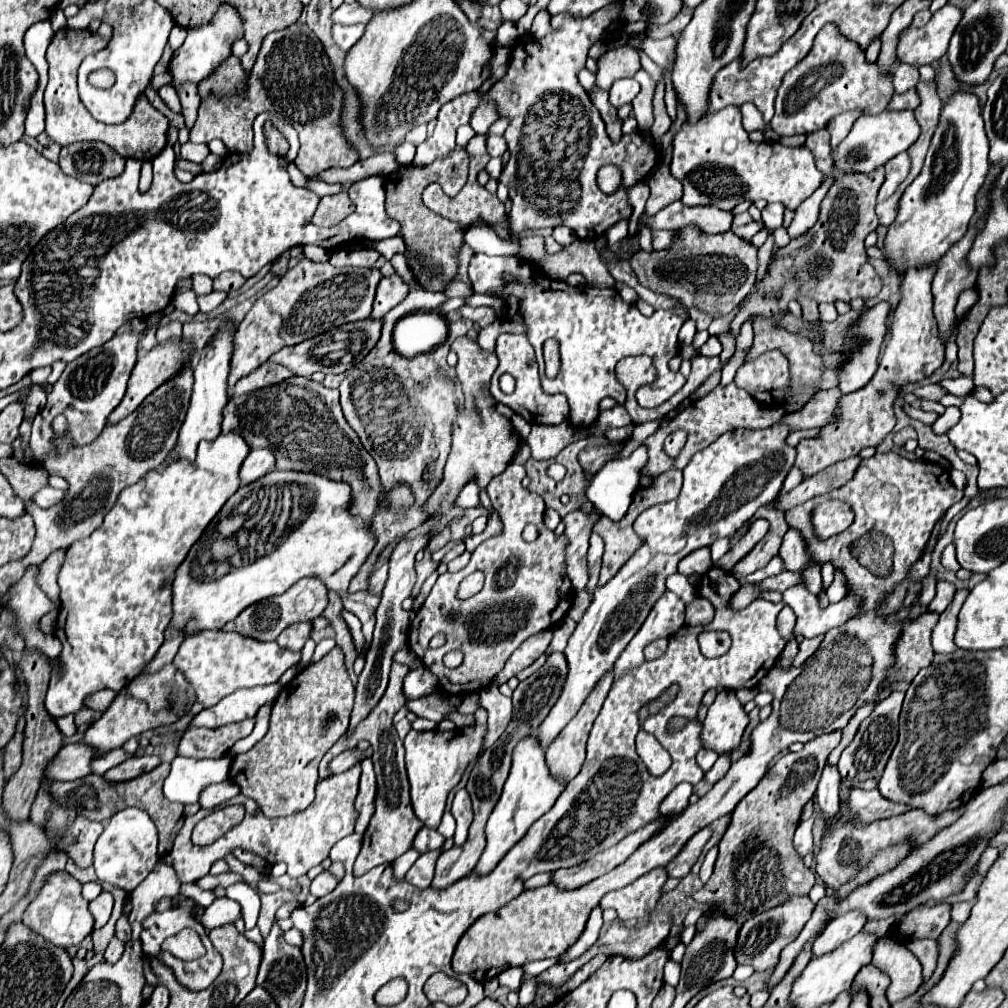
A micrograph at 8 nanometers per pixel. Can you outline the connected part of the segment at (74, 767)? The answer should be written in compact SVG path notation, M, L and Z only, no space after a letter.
M71 743L63 745L61 751L55 755L55 759L47 767L47 777L53 781L73 781L73 779L83 779L93 773L91 761L95 759L95 751L91 745Z

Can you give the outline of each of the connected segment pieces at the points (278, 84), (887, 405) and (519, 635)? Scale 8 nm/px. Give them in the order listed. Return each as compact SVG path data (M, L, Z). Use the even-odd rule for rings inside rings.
M295 23L283 31L267 35L243 93L221 99L211 93L201 101L189 141L209 143L211 139L221 139L229 153L247 153L253 147L253 119L257 113L273 111L289 121L299 133L301 151L295 165L305 177L311 177L331 167L351 167L359 159L357 149L347 143L343 135L341 107L343 89L335 83L331 61L321 41L305 23Z
M919 265L911 267L911 271L905 273L899 289L901 303L893 313L891 339L879 361L875 377L869 381L867 387L841 397L837 423L823 427L819 439L805 439L797 445L795 465L805 473L805 477L811 477L837 461L857 455L863 447L879 445L885 435L889 435L895 427L893 401L897 399L897 387L923 381L945 361L945 347L939 341L939 327L933 315L931 281L935 271L935 265Z
M509 465L505 473L497 475L491 479L491 483L487 485L487 495L491 499L493 509L497 511L497 515L501 517L503 523L503 531L487 541L483 541L471 555L469 565L459 571L459 573L443 573L439 575L437 583L433 585L429 597L425 599L421 611L415 615L411 627L409 627L409 649L423 661L423 665L437 675L439 683L438 687L444 693L453 696L460 694L470 694L479 690L479 685L487 687L490 685L495 675L503 669L507 657L511 657L511 653L533 633L545 631L555 627L569 611L571 599L573 599L573 587L569 583L569 577L565 573L565 549L569 545L565 535L555 535L553 531L549 531L543 523L543 511L545 511L545 503L537 493L531 493L527 489L521 487L521 479L525 477L525 467L523 465ZM527 523L533 523L539 527L539 539L533 543L527 543L521 539L521 533L525 529ZM473 571L483 571L485 573L485 587L471 599L459 601L455 597L457 587L461 583L463 577L467 577ZM437 633L445 633L447 635L447 643L441 649L431 649L429 647L429 639ZM451 647L459 647L465 653L465 661L461 667L457 669L447 669L443 665L443 655L451 649Z

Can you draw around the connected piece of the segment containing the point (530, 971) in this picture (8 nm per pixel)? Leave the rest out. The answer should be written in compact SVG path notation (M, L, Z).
M556 957L556 958L532 961L525 964L524 966L522 966L523 976L521 979L521 984L527 982L532 977L539 975L541 972L557 964L558 960L559 960L559 957Z

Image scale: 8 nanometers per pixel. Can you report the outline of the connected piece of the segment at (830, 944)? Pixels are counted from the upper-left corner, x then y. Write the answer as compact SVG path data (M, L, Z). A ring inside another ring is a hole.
M851 911L851 913L835 917L825 927L825 931L817 937L817 941L813 943L813 957L819 957L823 953L831 953L831 949L835 949L843 941L847 941L855 933L859 933L865 923L867 923L867 917L863 917L863 913L859 913L859 911Z

